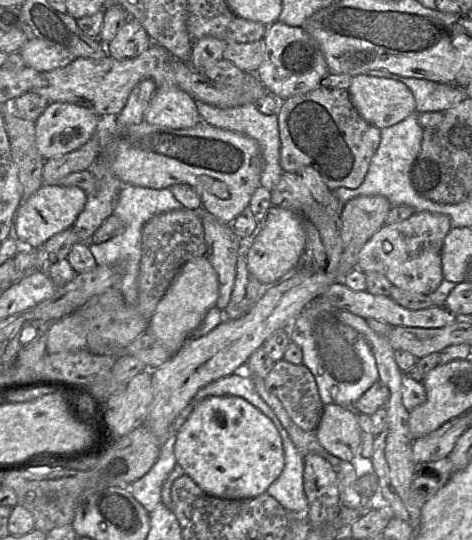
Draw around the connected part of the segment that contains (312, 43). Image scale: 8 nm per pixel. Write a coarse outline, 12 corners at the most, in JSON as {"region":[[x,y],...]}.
{"region":[[267,27],[256,71],[278,100],[321,85],[329,70],[303,27]]}

